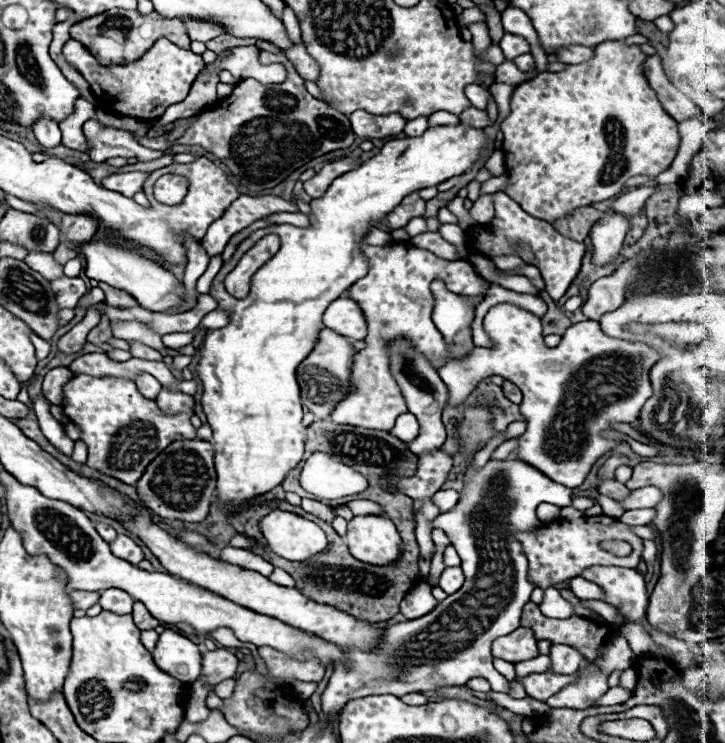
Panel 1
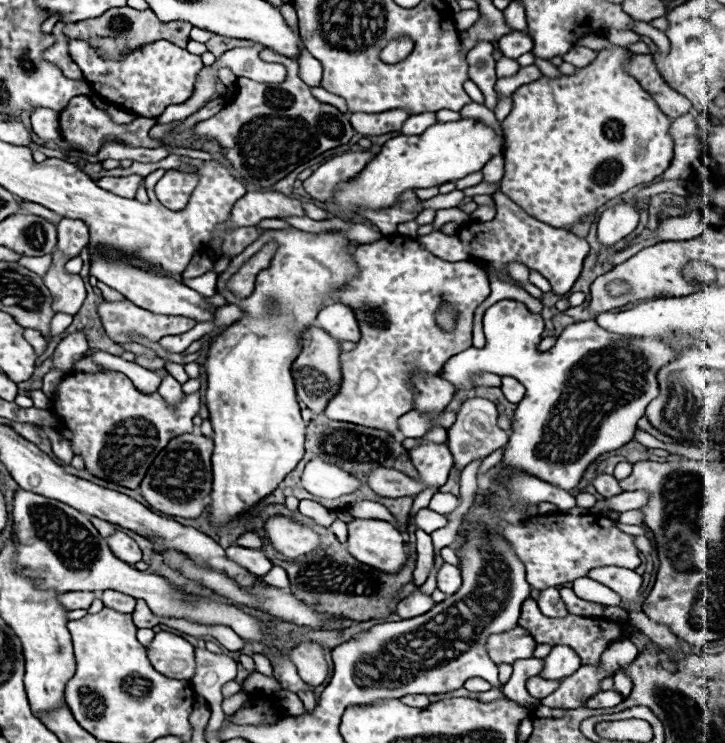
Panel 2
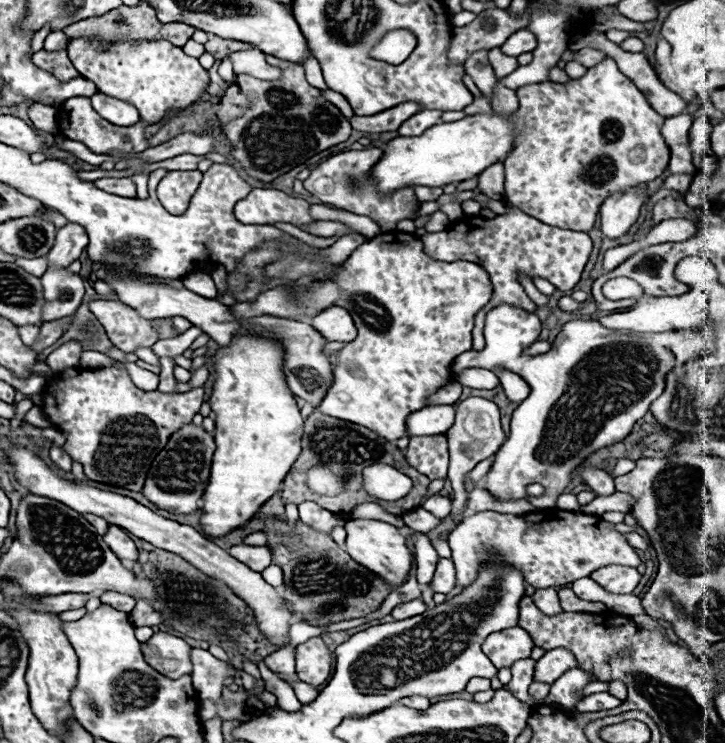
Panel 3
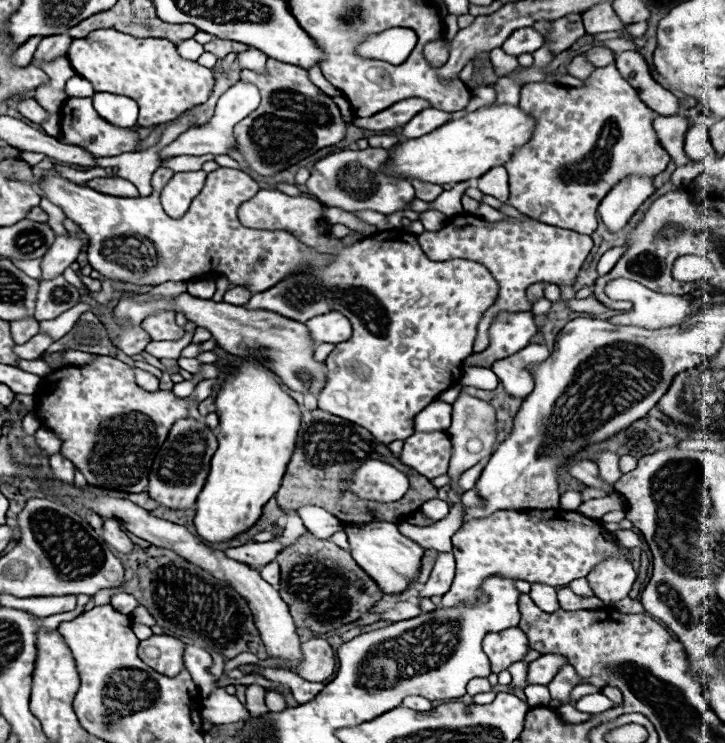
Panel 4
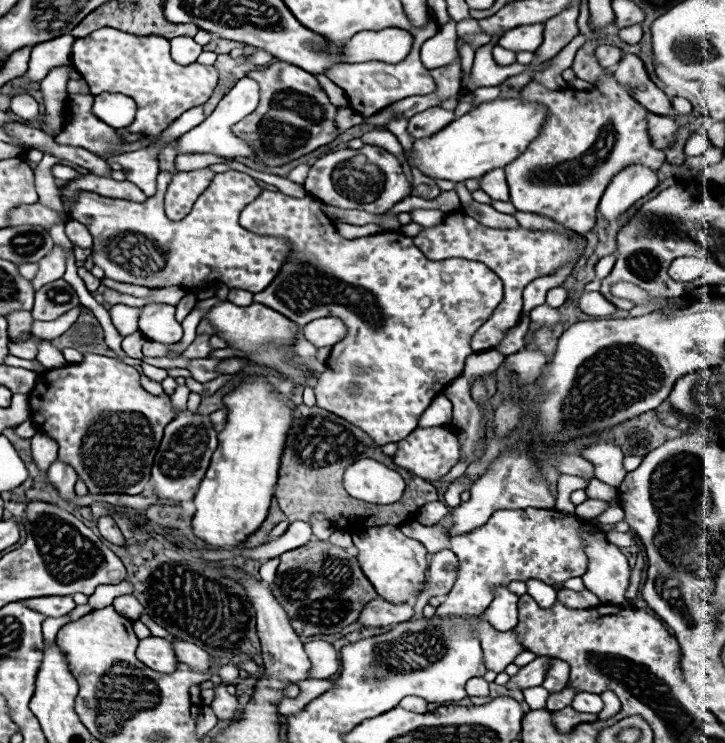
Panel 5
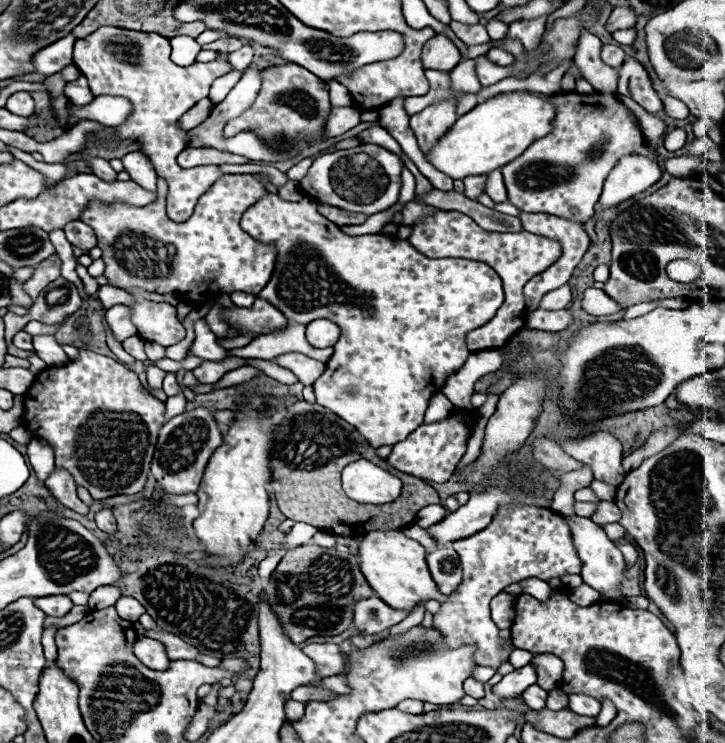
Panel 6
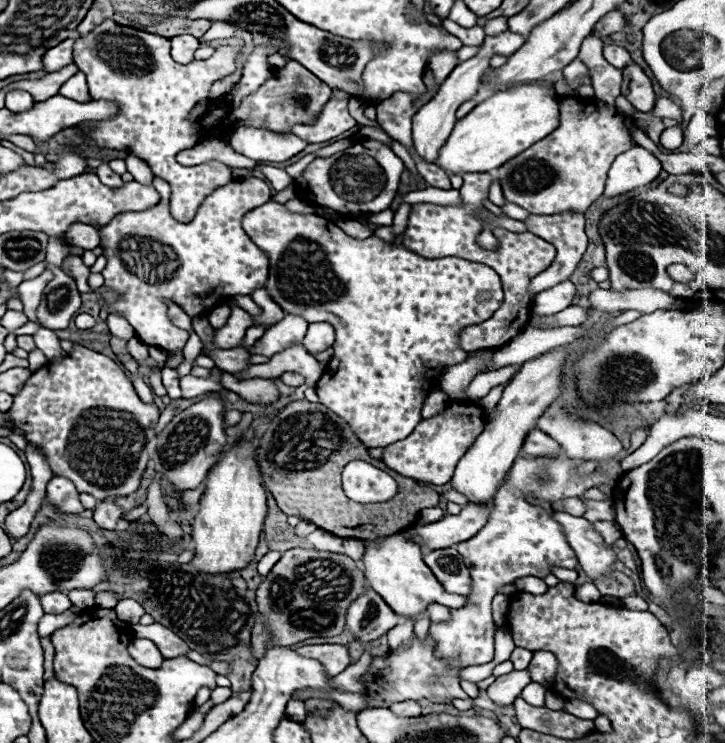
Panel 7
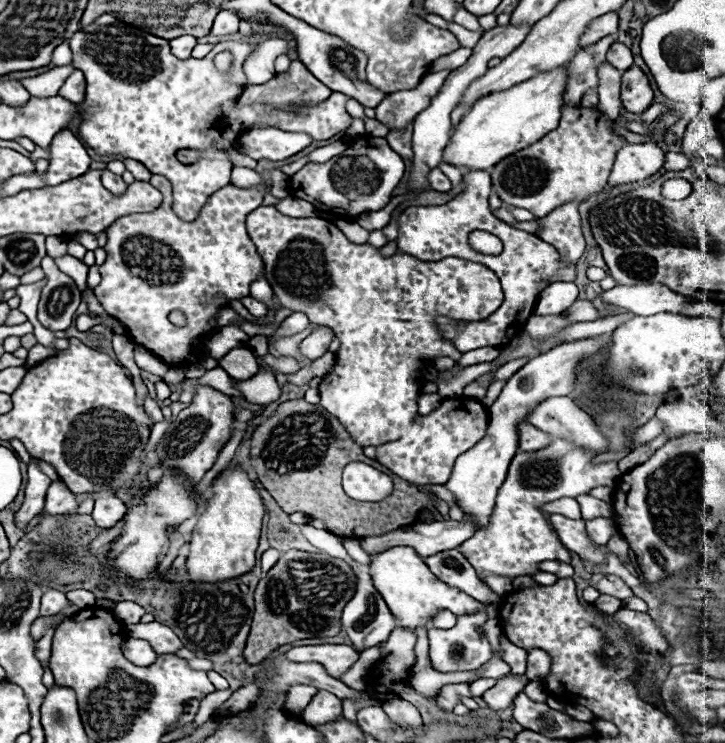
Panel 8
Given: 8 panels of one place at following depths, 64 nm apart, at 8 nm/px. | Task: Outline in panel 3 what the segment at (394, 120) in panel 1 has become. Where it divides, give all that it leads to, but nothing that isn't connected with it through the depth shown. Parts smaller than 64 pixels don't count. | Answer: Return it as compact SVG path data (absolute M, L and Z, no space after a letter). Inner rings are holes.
M404 102L404 104L398 104L398 106L388 108L384 112L372 114L372 116L352 116L350 124L352 124L354 130L370 132L370 134L392 132L392 130L398 130L416 112L420 112L420 104Z

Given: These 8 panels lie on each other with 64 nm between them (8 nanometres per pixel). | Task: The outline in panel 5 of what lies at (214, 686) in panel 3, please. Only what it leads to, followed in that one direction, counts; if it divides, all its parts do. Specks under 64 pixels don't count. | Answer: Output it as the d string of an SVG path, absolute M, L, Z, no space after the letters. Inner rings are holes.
M172 638L172 646L174 646L174 654L176 654L178 662L188 662L188 666L192 666L194 670L208 670L210 668L210 664L208 664L210 656L202 648L198 648L190 642L178 640L178 638Z

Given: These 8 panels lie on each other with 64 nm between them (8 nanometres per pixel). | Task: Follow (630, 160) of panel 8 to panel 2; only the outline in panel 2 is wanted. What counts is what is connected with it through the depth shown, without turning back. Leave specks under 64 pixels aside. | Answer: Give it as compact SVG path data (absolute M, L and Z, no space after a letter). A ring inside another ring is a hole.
M620 200L618 204L606 208L598 220L598 240L604 246L612 246L618 240L626 238L638 224L638 208L628 202Z

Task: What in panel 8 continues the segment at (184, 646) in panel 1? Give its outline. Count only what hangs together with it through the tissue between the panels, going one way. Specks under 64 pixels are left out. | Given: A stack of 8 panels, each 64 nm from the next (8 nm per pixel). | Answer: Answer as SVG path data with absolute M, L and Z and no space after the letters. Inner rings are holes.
M134 638L124 640L122 642L122 652L136 666L148 666L156 660L156 652L144 640L134 640Z

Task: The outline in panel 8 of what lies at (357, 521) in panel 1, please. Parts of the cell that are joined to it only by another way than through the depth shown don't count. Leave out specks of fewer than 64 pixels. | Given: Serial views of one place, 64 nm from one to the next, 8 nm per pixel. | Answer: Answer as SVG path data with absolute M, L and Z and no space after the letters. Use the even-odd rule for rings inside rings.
M394 546L378 556L372 556L372 564L370 564L370 574L374 580L376 590L384 596L390 612L394 614L394 618L398 620L400 628L406 630L416 630L418 626L426 626L434 614L438 610L450 610L454 614L474 614L480 610L486 610L488 620L496 618L496 610L494 606L486 606L472 600L468 594L446 586L444 582L440 582L424 564L424 560L414 554L412 548L408 546Z

